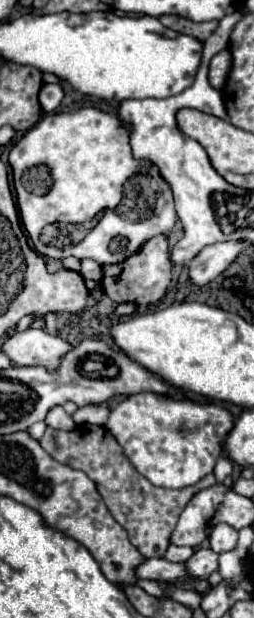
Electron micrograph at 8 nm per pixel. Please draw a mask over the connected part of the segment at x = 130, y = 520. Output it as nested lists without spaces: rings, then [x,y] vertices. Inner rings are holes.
[[[82,424],[68,432],[46,428],[44,436],[40,438],[40,446],[48,450],[48,454],[60,464],[68,464],[76,470],[86,472],[86,476],[96,484],[114,520],[128,532],[130,542],[144,558],[152,558],[152,556],[164,558],[170,544],[170,534],[176,528],[178,516],[188,504],[188,500],[198,490],[216,484],[214,474],[208,474],[204,476],[204,480],[200,480],[200,484],[194,484],[192,488],[180,488],[180,490],[156,488],[150,480],[140,476],[140,472],[132,466],[132,462],[124,454],[122,446],[114,440],[114,436],[104,426]]]

